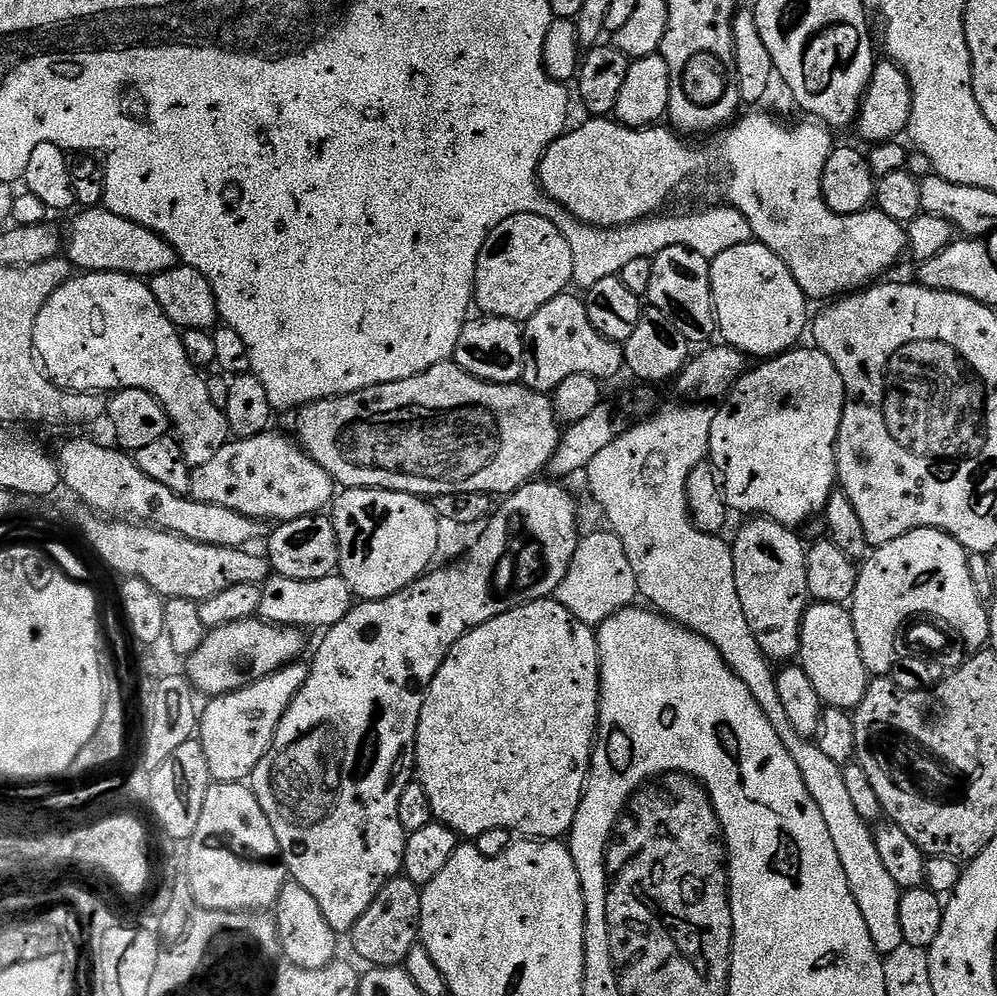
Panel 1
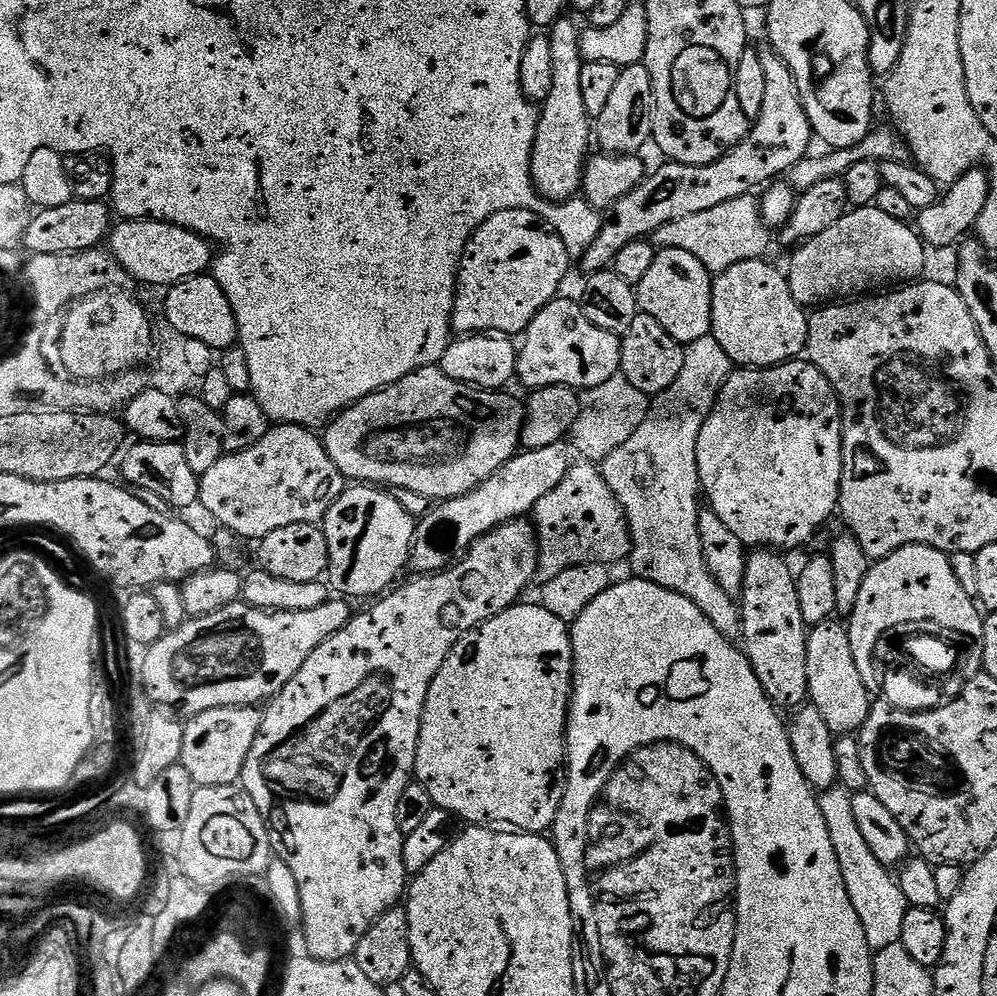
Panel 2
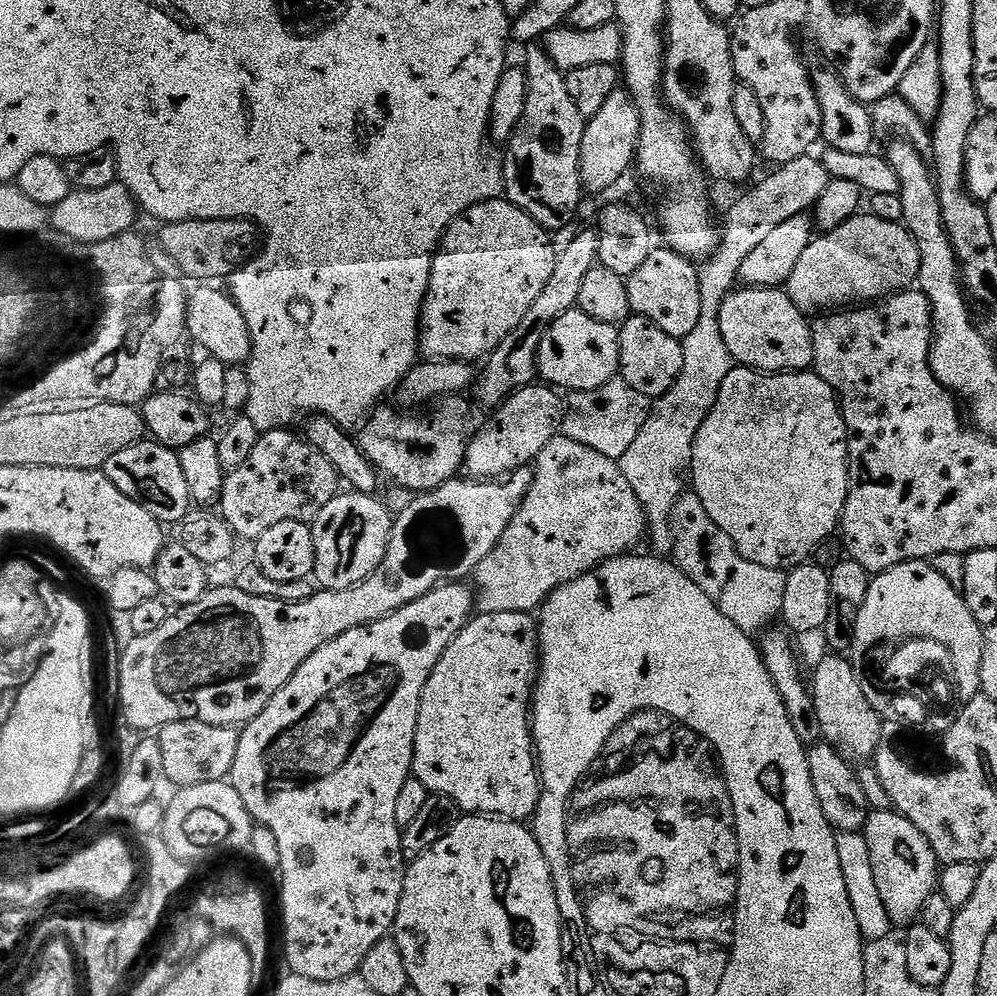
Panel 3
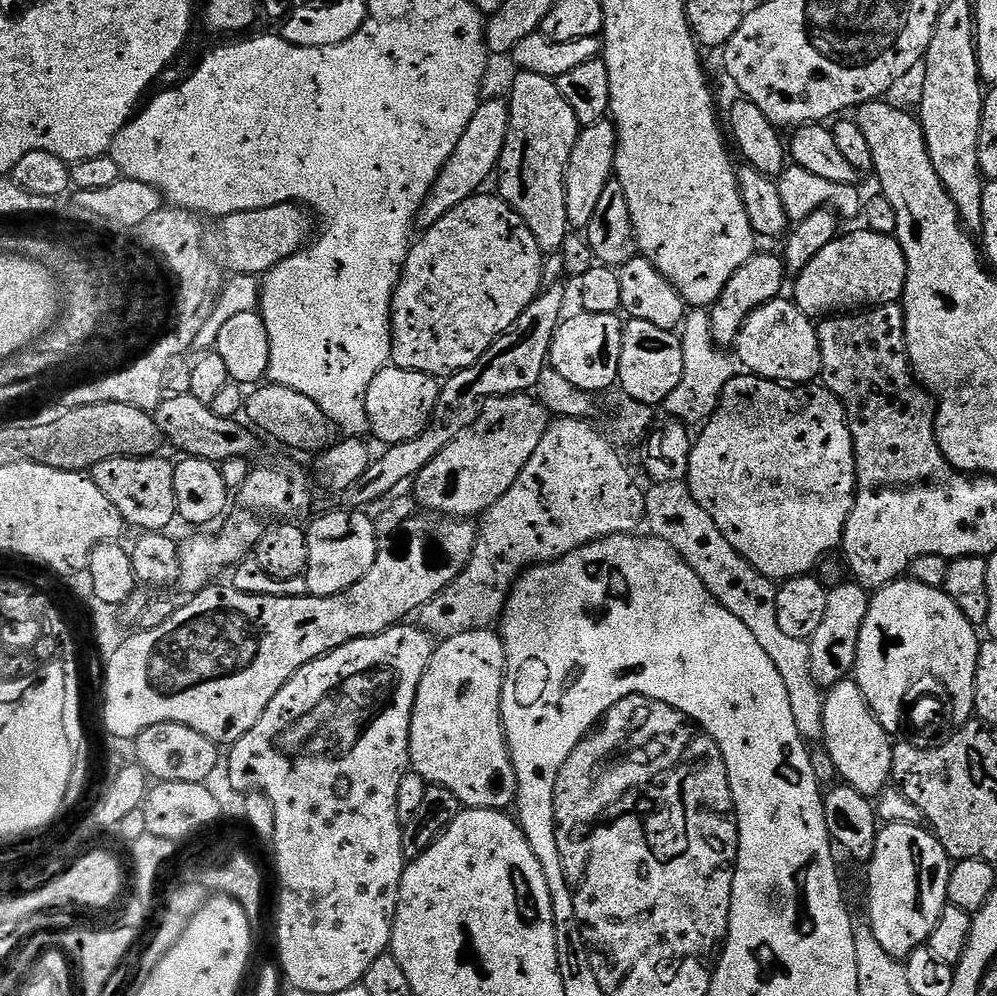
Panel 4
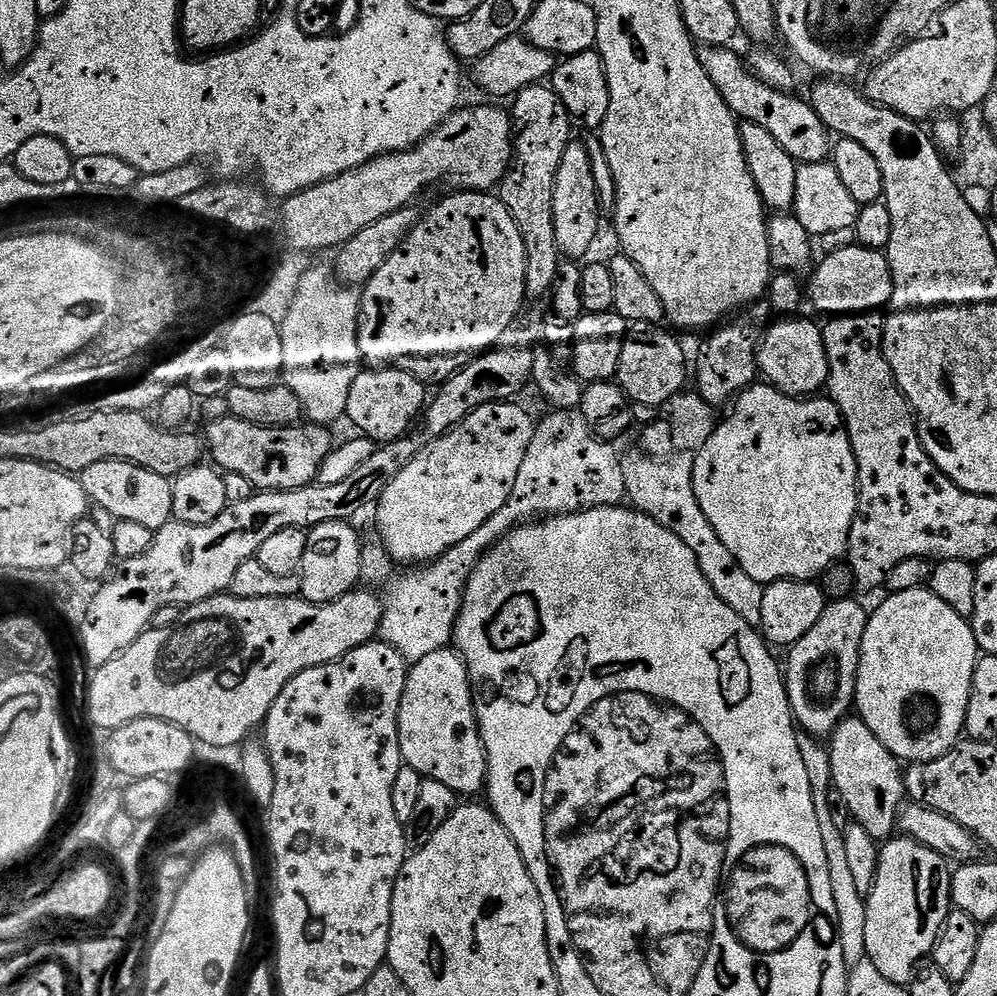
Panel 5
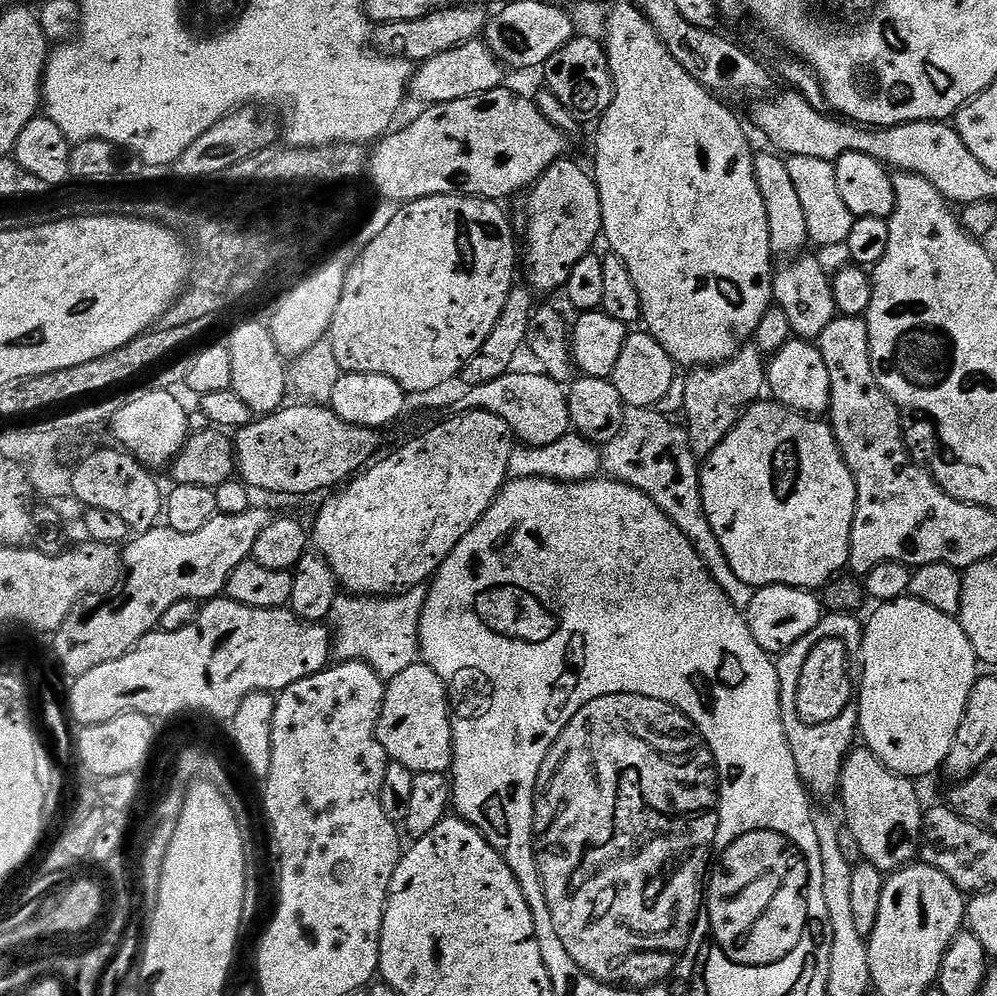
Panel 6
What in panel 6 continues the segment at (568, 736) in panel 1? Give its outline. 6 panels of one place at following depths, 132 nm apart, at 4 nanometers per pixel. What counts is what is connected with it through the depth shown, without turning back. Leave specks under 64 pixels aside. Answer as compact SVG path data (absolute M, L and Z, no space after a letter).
M417 662L406 666L402 674L385 683L376 737L389 761L406 766L413 774L447 773L451 769L452 714L448 706L448 687L428 664Z

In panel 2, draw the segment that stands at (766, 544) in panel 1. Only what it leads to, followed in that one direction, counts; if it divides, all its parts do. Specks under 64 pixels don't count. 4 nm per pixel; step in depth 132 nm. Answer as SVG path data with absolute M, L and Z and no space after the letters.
M765 548L753 552L756 553L748 556L740 591L744 652L773 704L794 710L809 697L809 678L806 676L808 625L802 618L796 576L779 553Z

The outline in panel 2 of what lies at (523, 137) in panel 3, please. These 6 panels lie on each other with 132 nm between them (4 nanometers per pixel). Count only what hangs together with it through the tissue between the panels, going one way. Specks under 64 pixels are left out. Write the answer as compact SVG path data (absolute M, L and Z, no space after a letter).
M568 19L557 20L550 29L550 46L554 50L554 82L550 86L550 94L539 105L538 134L534 138L534 150L530 155L530 183L540 195L557 202L571 200L581 191L584 165L590 156L588 143L591 145L594 140L594 124L582 102L582 66L586 62L580 56L581 29Z

